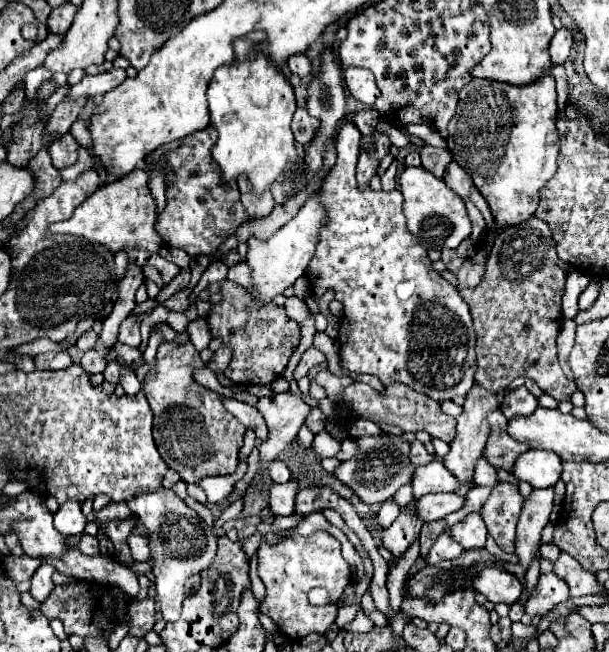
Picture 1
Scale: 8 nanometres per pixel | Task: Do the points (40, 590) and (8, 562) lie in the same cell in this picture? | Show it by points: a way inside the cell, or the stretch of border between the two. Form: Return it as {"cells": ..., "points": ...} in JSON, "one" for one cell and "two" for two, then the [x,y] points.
{"cells":"two","points":[[30,581],[31,577],[33,577],[35,571],[37,571],[37,569],[42,565],[43,561]]}

